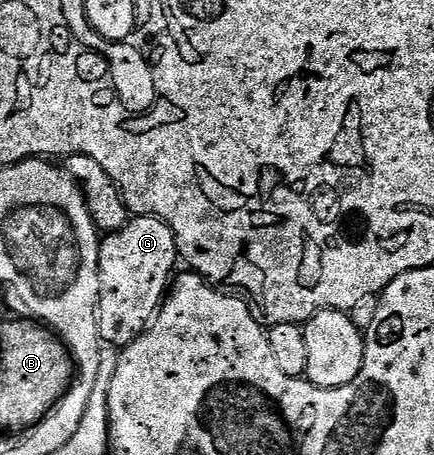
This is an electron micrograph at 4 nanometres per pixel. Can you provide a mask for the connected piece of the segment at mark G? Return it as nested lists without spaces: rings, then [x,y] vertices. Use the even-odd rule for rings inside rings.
[[[132,216],[125,228],[100,240],[97,327],[104,346],[128,345],[145,332],[169,292],[175,261],[177,265],[175,233],[159,217]]]

